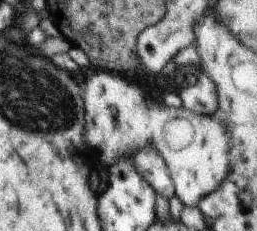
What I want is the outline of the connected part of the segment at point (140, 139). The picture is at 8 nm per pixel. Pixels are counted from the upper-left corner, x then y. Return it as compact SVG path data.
M101 69L85 79L82 97L85 105L85 139L87 143L91 143L93 149L99 151L101 159L105 161L104 168L119 163L119 157L123 155L135 155L137 151L145 149L145 146L155 147L167 164L176 196L189 207L196 207L205 195L218 189L232 170L231 139L225 125L217 117L197 115L184 106L179 109L160 107L153 99L147 97L139 86Z

